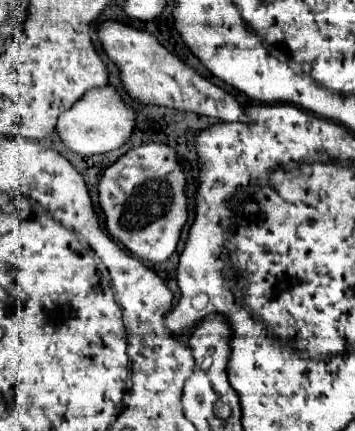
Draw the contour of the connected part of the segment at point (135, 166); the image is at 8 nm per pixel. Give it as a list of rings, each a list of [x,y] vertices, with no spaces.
[[[151,142],[131,148],[105,170],[99,182],[99,204],[111,236],[137,258],[165,262],[177,250],[181,228],[189,216],[185,188],[185,168],[171,146]]]

